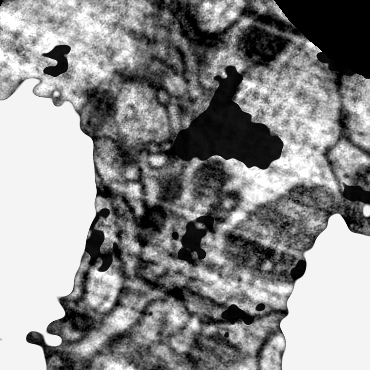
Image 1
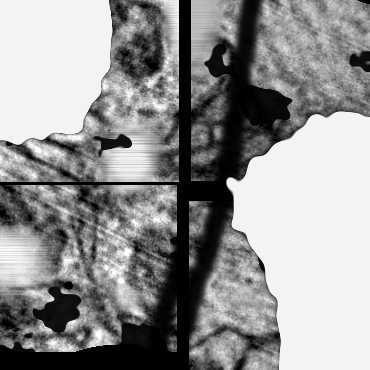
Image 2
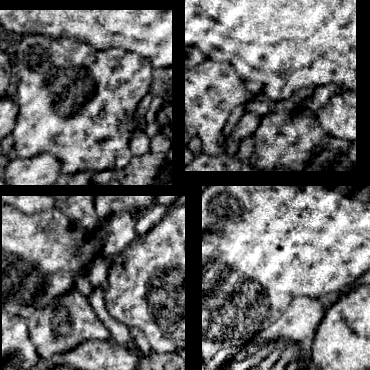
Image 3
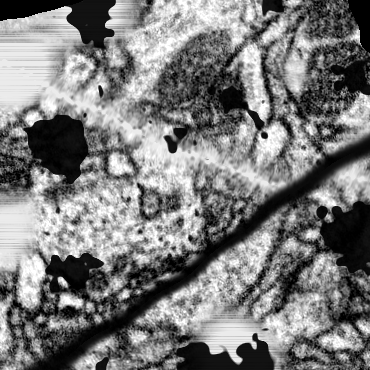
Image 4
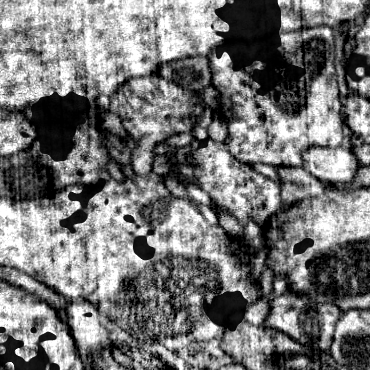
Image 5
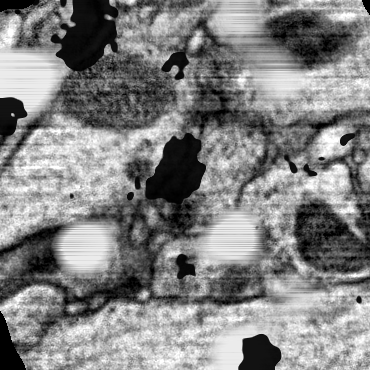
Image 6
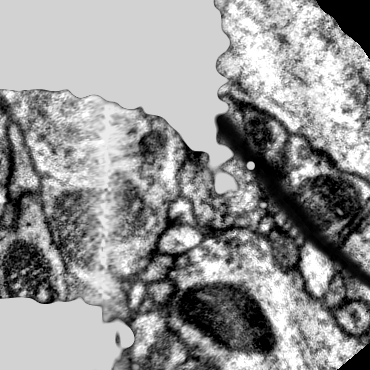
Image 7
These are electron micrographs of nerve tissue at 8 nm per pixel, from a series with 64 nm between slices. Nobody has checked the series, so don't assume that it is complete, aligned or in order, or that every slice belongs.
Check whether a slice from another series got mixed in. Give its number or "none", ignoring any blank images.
4

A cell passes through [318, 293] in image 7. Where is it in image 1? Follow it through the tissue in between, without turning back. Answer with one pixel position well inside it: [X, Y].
[105, 282]

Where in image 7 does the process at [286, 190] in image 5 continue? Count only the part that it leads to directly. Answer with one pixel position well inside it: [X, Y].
[286, 255]

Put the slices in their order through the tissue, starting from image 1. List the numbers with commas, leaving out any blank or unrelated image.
1, 2, 3, 5, 6, 7

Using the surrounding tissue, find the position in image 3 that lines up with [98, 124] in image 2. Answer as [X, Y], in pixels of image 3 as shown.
[63, 163]

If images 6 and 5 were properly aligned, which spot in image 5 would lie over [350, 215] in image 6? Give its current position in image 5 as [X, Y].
[325, 91]

